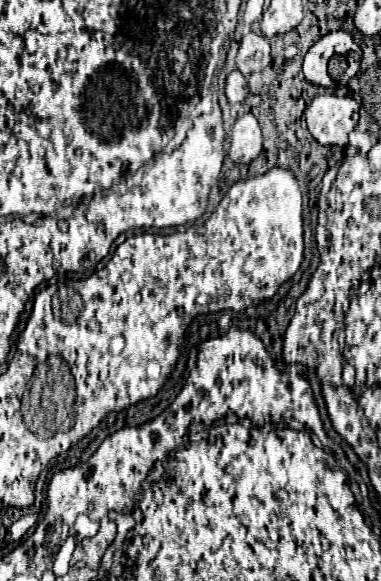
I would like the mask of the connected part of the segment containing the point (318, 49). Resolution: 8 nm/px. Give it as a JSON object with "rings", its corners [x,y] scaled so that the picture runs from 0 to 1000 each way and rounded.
{"rings":[[[885,52],[848,62],[811,83],[795,103],[795,127],[816,145],[900,151],[942,120],[942,107],[948,83],[911,55]]]}

